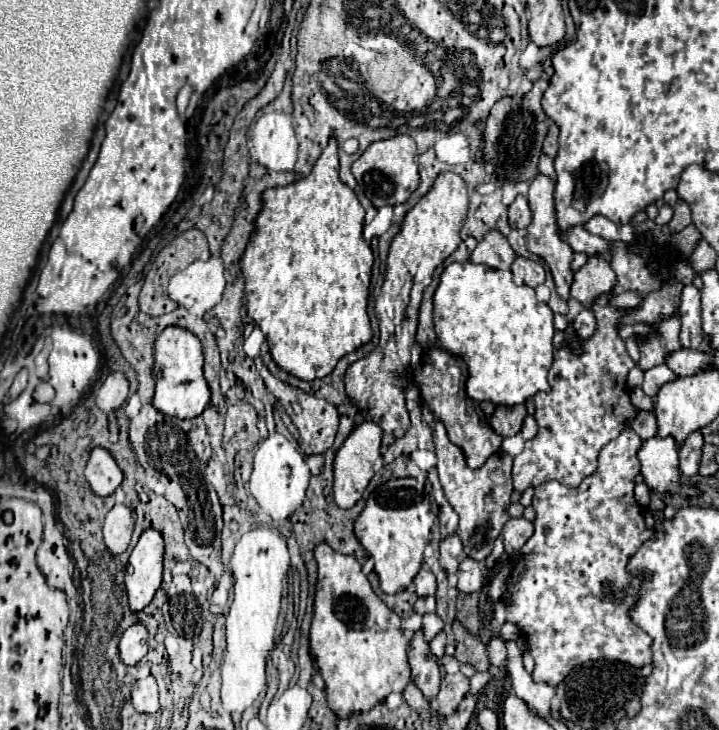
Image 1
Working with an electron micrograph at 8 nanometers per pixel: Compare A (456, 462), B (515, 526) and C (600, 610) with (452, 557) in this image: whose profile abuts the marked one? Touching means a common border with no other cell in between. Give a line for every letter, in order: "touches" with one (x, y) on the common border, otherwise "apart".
A: touches (462, 544)
B: apart
C: apart

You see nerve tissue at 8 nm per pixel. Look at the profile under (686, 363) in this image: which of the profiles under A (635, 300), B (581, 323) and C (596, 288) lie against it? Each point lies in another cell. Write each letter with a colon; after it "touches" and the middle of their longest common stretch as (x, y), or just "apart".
A: apart
B: apart
C: apart

